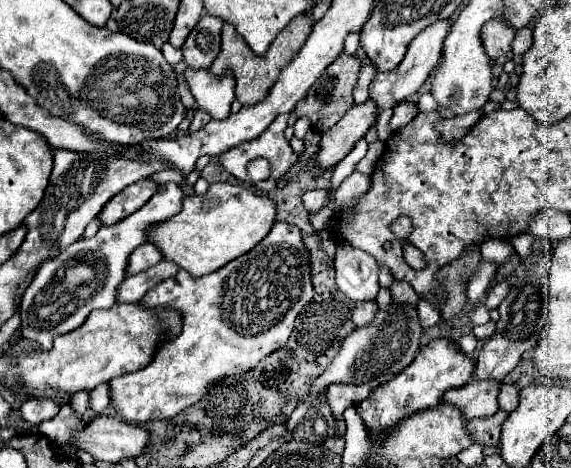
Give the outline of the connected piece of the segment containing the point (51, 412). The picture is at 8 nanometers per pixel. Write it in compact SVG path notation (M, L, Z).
M35 399L35 401L25 401L21 405L21 415L23 419L27 419L27 423L31 425L39 425L43 421L47 421L49 417L57 415L57 405L51 401L43 401L43 399Z

